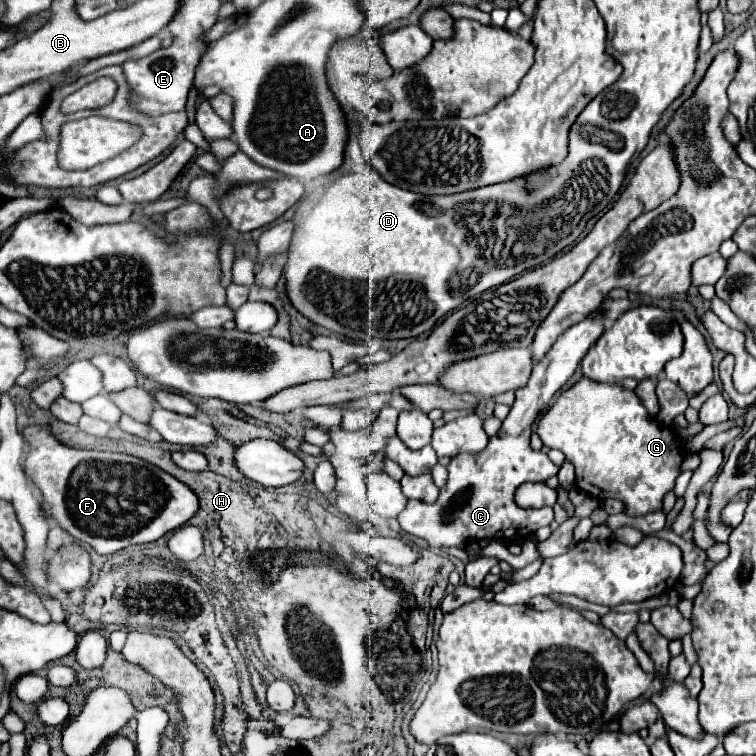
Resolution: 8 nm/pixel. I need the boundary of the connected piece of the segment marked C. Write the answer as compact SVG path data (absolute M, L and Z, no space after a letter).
M601 308L593 310L585 320L581 320L579 324L567 328L559 340L551 346L551 350L543 356L543 360L539 360L533 368L533 374L527 382L527 386L517 390L517 400L511 406L507 418L503 420L501 430L489 440L487 448L483 448L483 452L477 452L475 456L467 454L467 456L455 456L451 458L451 462L447 464L447 484L439 488L439 496L435 502L431 504L423 504L423 500L409 500L405 510L397 516L397 520L401 522L401 528L417 538L427 540L431 546L439 548L439 546L457 546L457 548L465 548L471 542L479 542L479 540L503 540L503 542L521 542L525 540L529 534L533 534L537 528L541 526L549 526L554 519L554 512L551 507L543 507L540 509L523 509L519 508L513 500L513 494L517 490L517 486L521 486L523 482L545 482L549 476L557 474L559 468L549 460L547 454L543 452L535 452L529 444L531 440L531 424L535 422L535 418L549 406L551 398L555 396L557 390L561 390L561 386L575 374L579 362L583 360L583 356L587 354L587 348L591 348L595 344L595 340L603 334L605 330L605 314Z

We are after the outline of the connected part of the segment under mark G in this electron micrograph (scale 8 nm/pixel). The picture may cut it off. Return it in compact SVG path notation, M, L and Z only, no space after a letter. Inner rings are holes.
M581 378L569 390L565 390L557 402L539 418L537 434L547 448L561 450L575 466L579 490L601 502L607 498L621 500L625 514L633 518L661 510L665 494L675 488L675 480L681 474L681 464L685 458L685 450L677 432L659 424L633 390L625 390L621 384L599 384L587 378Z

